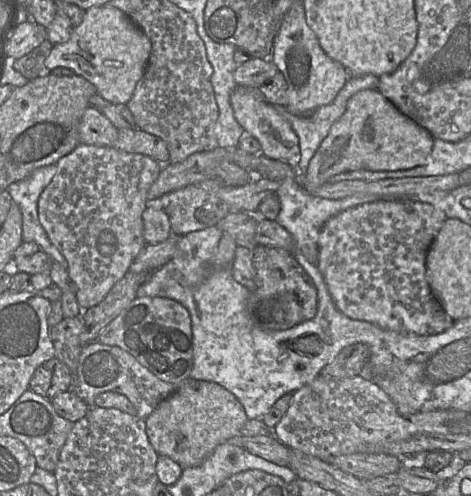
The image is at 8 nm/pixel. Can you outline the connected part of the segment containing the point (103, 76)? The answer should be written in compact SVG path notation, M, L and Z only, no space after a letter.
M111 5L93 6L85 11L82 22L72 28L70 39L54 44L44 61L49 71L57 67L71 69L74 74L84 77L97 90L97 94L112 104L127 104L135 86L145 72L151 52L151 41L146 34L120 9Z

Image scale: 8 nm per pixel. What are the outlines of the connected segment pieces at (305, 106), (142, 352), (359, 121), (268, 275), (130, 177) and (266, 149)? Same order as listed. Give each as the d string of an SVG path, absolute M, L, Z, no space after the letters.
M303 1L295 2L284 16L273 40L273 61L288 85L287 110L296 116L330 104L349 78L346 68L331 59L306 22Z
M136 297L99 334L98 342L117 346L131 354L162 381L181 384L193 367L192 329L189 311L164 297Z
M363 89L347 101L345 112L334 122L308 168L299 177L300 184L307 192L313 193L342 172L410 169L426 162L434 140L428 130L404 115L377 89Z
M257 245L253 249L253 266L256 287L251 293L250 316L259 327L283 331L315 317L318 309L317 289L292 253Z
M79 144L74 150L62 157L56 163L57 170L53 179L39 196L38 217L51 243L67 260L67 271L69 277L76 285L76 299L82 310L99 304L111 288L128 272L133 260L147 245L143 237L142 214L148 206L149 189L158 178L163 165L164 164L160 164L155 159L144 154L124 152L111 146L96 146L87 144Z
M237 85L231 94L230 102L236 120L247 133L259 141L265 156L284 161L288 161L295 155L301 156L297 134L290 123L265 99L259 88Z

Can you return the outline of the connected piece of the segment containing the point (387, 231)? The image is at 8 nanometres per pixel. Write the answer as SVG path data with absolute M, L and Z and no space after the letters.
M380 199L375 202L365 203L347 209L330 218L324 224L319 234L317 268L324 278L329 293L338 310L351 319L367 321L384 330L390 330L399 333L436 335L452 327L455 323L455 320L445 312L439 301L433 295L425 275L428 250L446 219L447 217L442 210L434 207L431 204L410 199Z

